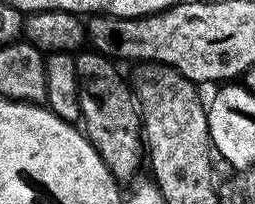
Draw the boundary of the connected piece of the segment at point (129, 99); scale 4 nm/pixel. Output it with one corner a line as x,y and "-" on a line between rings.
97,51
84,52
75,54
82,132
96,148
98,155
102,155
106,167
110,167
116,180
121,183
131,182
141,172
140,160
143,162
146,157
138,102
129,82
127,85
123,75
115,69
113,58

